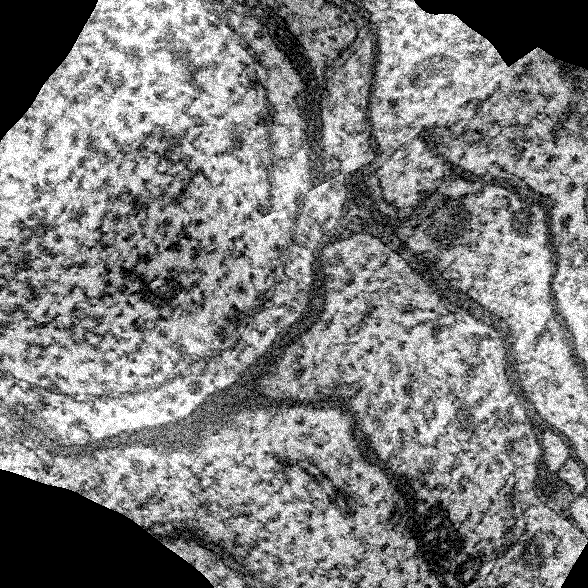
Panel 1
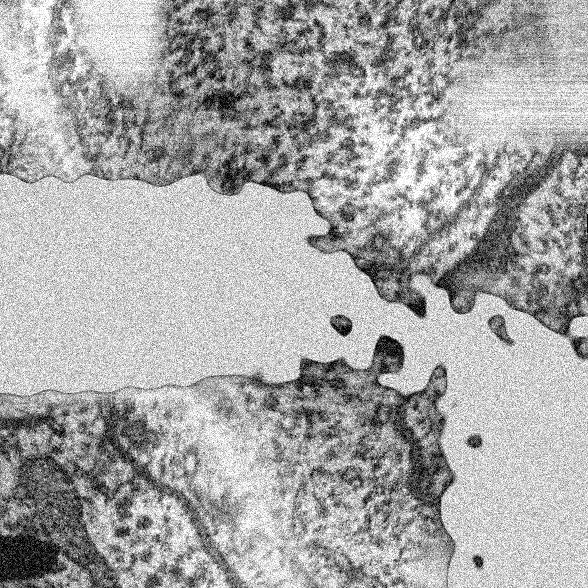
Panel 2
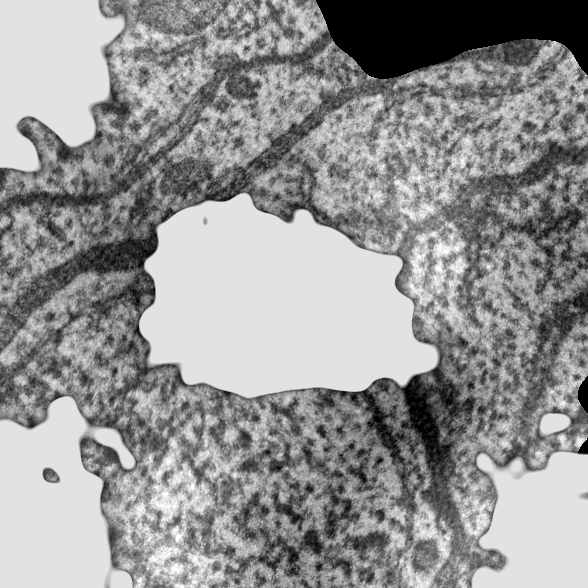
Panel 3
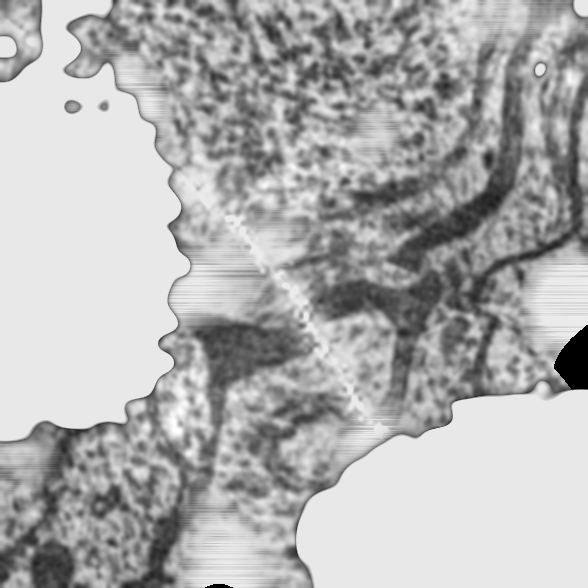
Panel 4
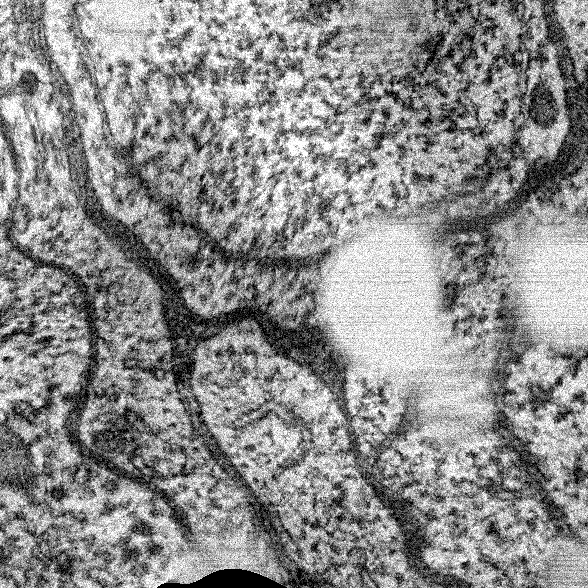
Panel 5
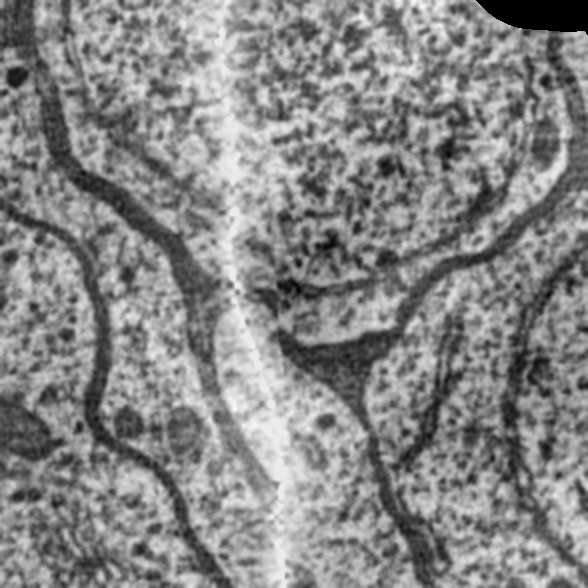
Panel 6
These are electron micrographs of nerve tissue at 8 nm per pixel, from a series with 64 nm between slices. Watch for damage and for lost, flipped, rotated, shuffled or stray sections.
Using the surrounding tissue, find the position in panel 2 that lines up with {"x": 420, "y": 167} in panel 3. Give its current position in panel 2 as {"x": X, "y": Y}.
{"x": 360, "y": 481}

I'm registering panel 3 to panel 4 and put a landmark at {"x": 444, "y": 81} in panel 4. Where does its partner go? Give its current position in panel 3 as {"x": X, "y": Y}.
{"x": 53, "y": 380}

